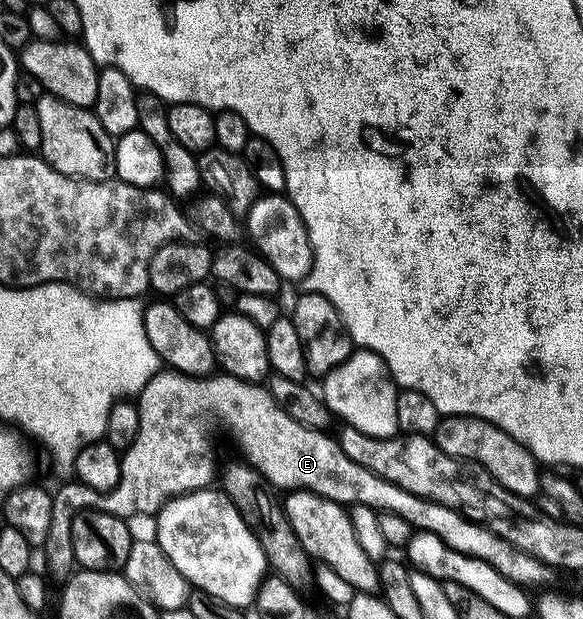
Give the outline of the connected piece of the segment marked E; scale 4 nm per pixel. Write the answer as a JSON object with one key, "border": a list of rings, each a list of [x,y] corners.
{"border":[[[159,371],[145,384],[143,391],[136,398],[135,404],[139,411],[139,435],[135,435],[135,443],[131,443],[131,447],[121,453],[121,474],[116,487],[106,496],[104,493],[87,487],[79,480],[70,479],[66,485],[55,489],[51,528],[47,531],[47,539],[43,546],[46,569],[44,572],[50,578],[53,576],[58,583],[64,583],[75,572],[73,548],[71,547],[71,523],[74,513],[82,509],[98,509],[122,519],[129,519],[129,516],[141,517],[144,513],[155,515],[164,507],[170,497],[179,497],[182,493],[193,492],[194,489],[212,486],[215,481],[215,473],[213,477],[213,437],[209,432],[213,429],[214,421],[215,424],[222,425],[229,432],[230,439],[237,444],[238,451],[245,456],[242,457],[244,464],[250,465],[256,473],[261,474],[274,490],[306,489],[308,493],[317,493],[320,497],[340,501],[346,507],[366,505],[381,513],[394,513],[405,519],[413,531],[439,535],[439,539],[443,539],[443,543],[447,543],[447,547],[451,547],[463,555],[483,559],[483,563],[495,567],[495,571],[499,571],[499,575],[503,575],[503,579],[511,579],[511,583],[522,587],[539,585],[548,579],[549,573],[551,574],[550,566],[527,555],[527,551],[519,551],[519,547],[515,547],[515,543],[507,543],[507,539],[495,535],[495,531],[491,531],[480,521],[469,521],[457,509],[447,507],[443,503],[435,503],[431,499],[423,499],[419,495],[411,495],[411,491],[403,491],[403,487],[367,471],[367,467],[359,467],[359,463],[355,463],[355,459],[347,459],[340,440],[336,436],[328,437],[330,435],[328,432],[303,427],[303,423],[295,423],[295,419],[291,419],[291,415],[287,415],[287,411],[283,411],[283,407],[279,407],[279,403],[269,394],[268,388],[264,384],[244,381],[228,375],[217,376],[190,377],[187,373]]]}

